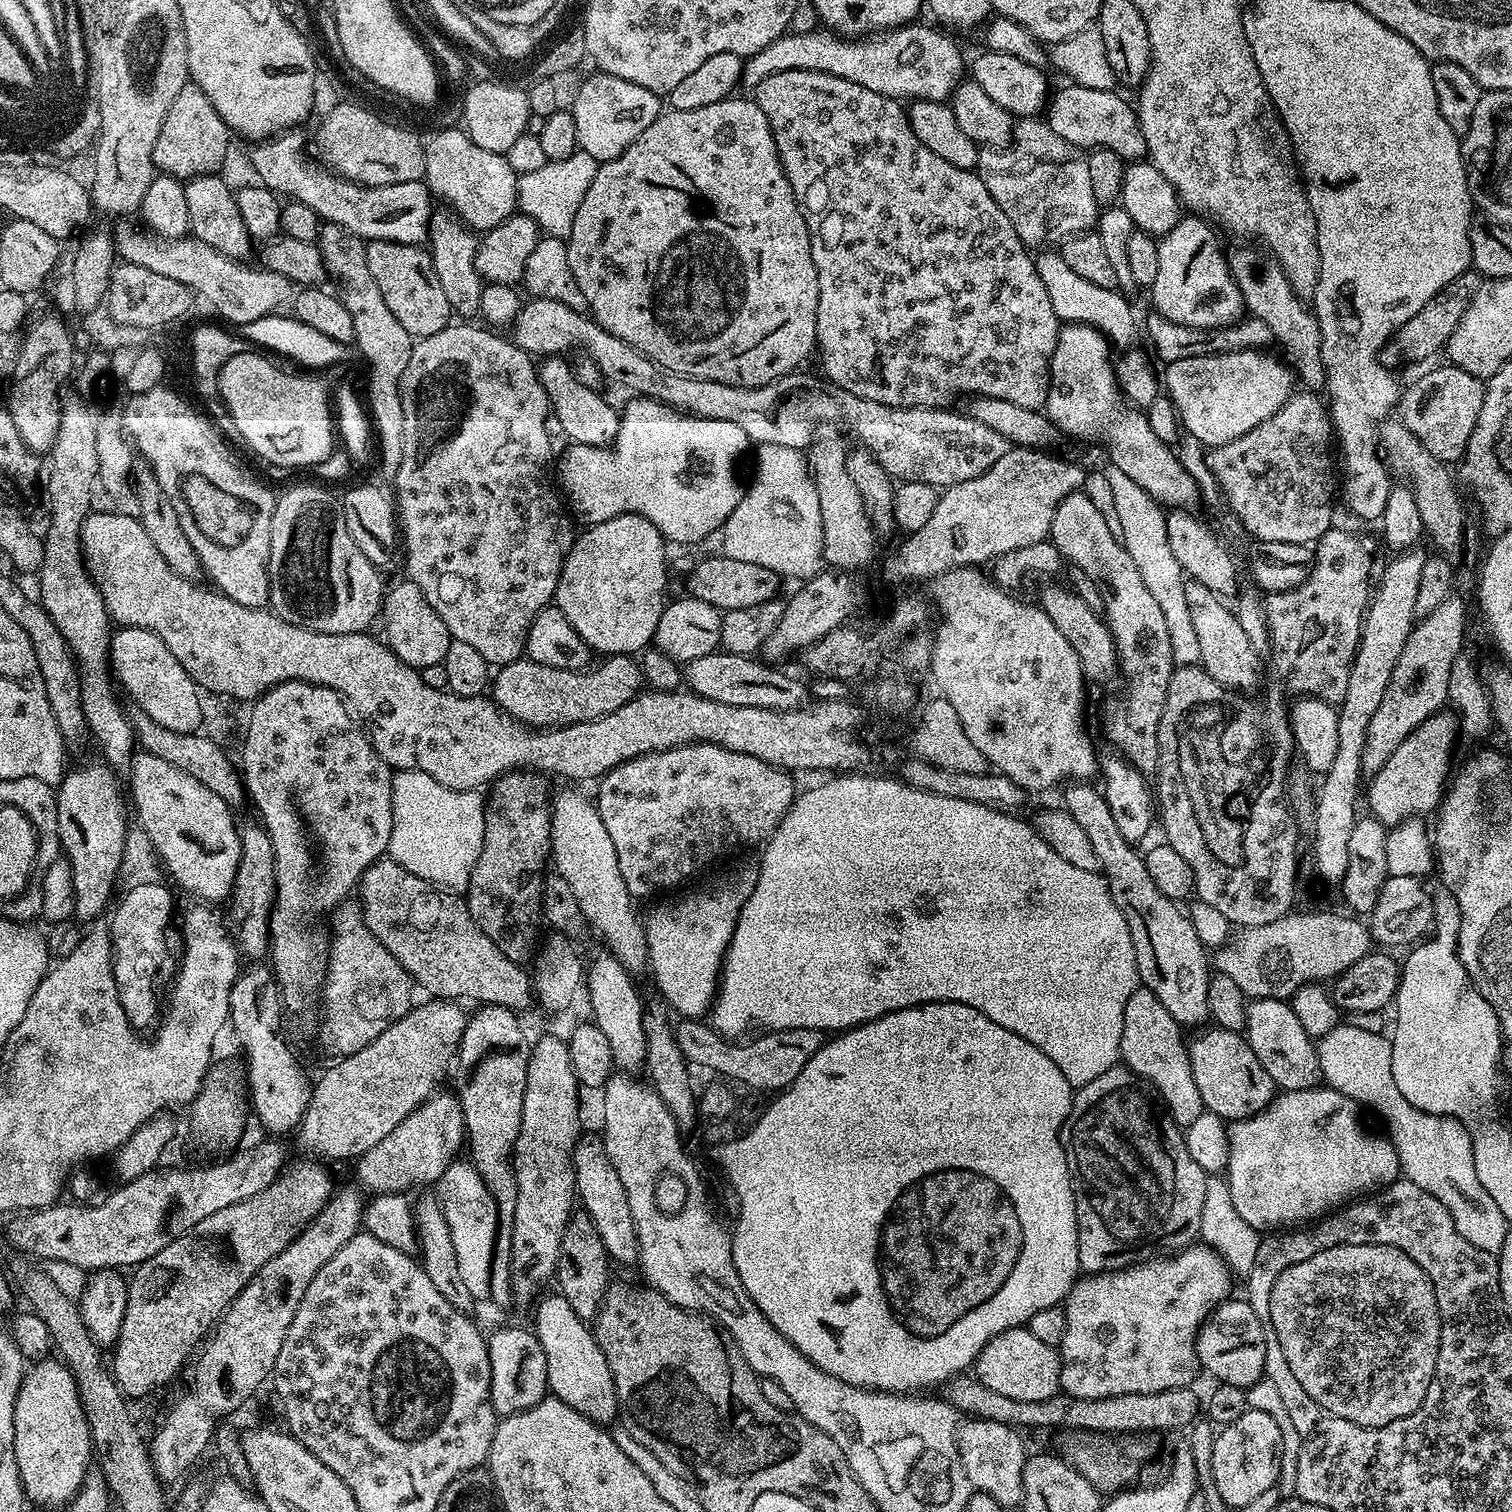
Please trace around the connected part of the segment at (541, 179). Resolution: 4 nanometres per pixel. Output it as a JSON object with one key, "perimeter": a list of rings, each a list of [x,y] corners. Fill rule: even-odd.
{"perimeter":[[[577,150],[569,158],[547,161],[539,170],[519,175],[517,179],[519,211],[531,217],[545,235],[566,240],[573,230],[574,217],[599,165],[599,161],[591,158],[590,154]]]}

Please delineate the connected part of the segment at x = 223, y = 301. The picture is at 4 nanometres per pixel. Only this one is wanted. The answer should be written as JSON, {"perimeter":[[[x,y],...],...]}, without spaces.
{"perimeter":[[[124,218],[114,231],[116,250],[119,259],[126,264],[146,266],[154,274],[163,274],[165,278],[174,278],[191,288],[197,297],[208,300],[208,304],[224,320],[235,326],[254,322],[255,319],[275,313],[284,303],[289,303],[289,280],[282,274],[270,272],[263,266],[251,268],[251,263],[226,258],[214,246],[195,238],[162,240],[159,236],[143,227],[131,224],[131,219]]]}

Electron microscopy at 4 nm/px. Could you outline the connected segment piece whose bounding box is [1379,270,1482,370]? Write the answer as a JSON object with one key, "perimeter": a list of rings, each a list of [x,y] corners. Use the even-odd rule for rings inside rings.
{"perimeter":[[[1475,270],[1466,271],[1454,278],[1454,282],[1447,284],[1432,301],[1422,306],[1422,310],[1418,310],[1414,318],[1397,327],[1391,340],[1380,349],[1380,363],[1389,370],[1396,370],[1403,360],[1428,360],[1439,348],[1441,351],[1447,345],[1450,334],[1456,329],[1458,322],[1462,322],[1462,314],[1466,314],[1474,294],[1478,294],[1481,283],[1482,277]]]}

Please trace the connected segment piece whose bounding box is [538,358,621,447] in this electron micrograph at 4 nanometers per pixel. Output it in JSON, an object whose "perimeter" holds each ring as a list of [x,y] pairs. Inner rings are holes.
{"perimeter":[[[548,358],[543,365],[539,365],[540,381],[548,395],[551,415],[560,423],[560,428],[569,436],[568,440],[573,444],[589,444],[592,447],[605,447],[612,443],[615,436],[618,434],[620,426],[621,413],[615,408],[612,409],[606,401],[603,400],[603,395],[600,392],[590,390],[590,386],[582,386],[582,382],[578,382],[573,365],[568,365],[564,358]]]}

